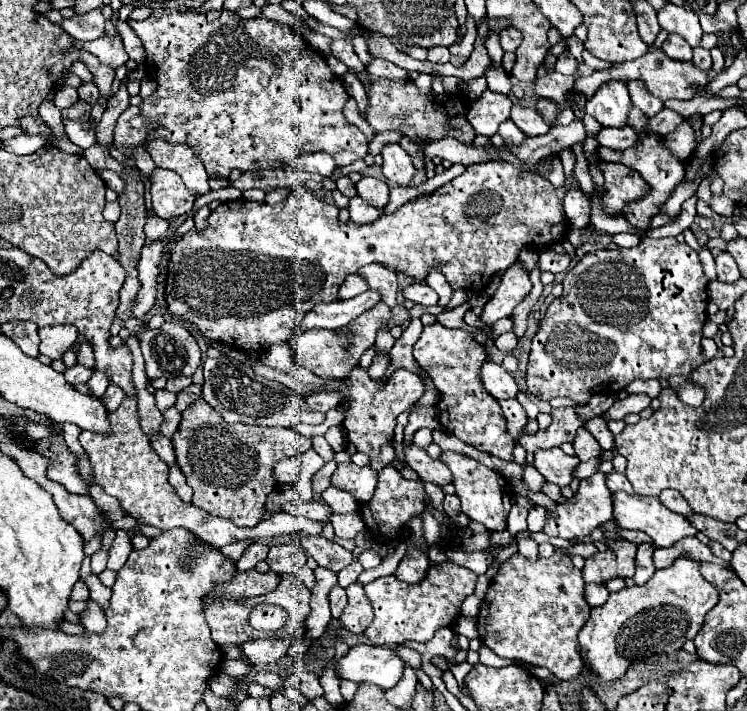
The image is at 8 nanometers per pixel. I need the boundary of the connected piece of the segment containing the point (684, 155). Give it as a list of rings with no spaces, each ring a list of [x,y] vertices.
[[[684,120],[682,124],[678,124],[678,128],[674,132],[670,132],[670,136],[664,136],[664,146],[682,162],[686,162],[696,146],[696,136],[692,126]]]

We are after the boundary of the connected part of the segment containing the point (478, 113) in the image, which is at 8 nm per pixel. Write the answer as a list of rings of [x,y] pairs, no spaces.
[[[484,90],[484,94],[470,104],[468,120],[478,134],[494,136],[498,126],[510,118],[512,100],[506,94],[498,94],[492,90]]]

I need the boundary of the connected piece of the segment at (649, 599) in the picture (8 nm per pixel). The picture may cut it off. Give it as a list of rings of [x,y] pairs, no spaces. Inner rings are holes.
[[[680,556],[672,566],[664,570],[656,570],[654,576],[648,580],[644,586],[632,586],[624,588],[620,592],[612,592],[606,600],[606,604],[592,608],[590,618],[582,632],[578,634],[580,642],[580,654],[586,662],[586,666],[600,676],[600,684],[612,684],[626,672],[626,668],[640,658],[652,656],[652,654],[672,654],[678,652],[686,640],[694,640],[698,630],[702,628],[704,616],[708,610],[712,610],[718,604],[718,590],[714,584],[710,584],[702,574],[700,574],[700,562],[688,560],[686,556]]]

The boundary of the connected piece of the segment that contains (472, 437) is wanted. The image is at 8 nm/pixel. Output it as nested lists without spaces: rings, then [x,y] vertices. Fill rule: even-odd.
[[[436,322],[432,326],[424,326],[422,336],[414,346],[414,358],[432,376],[440,392],[438,420],[442,428],[480,452],[512,462],[514,438],[508,434],[506,418],[496,400],[484,392],[482,382],[478,380],[480,366],[486,360],[484,346],[474,342],[468,330],[448,330]]]

